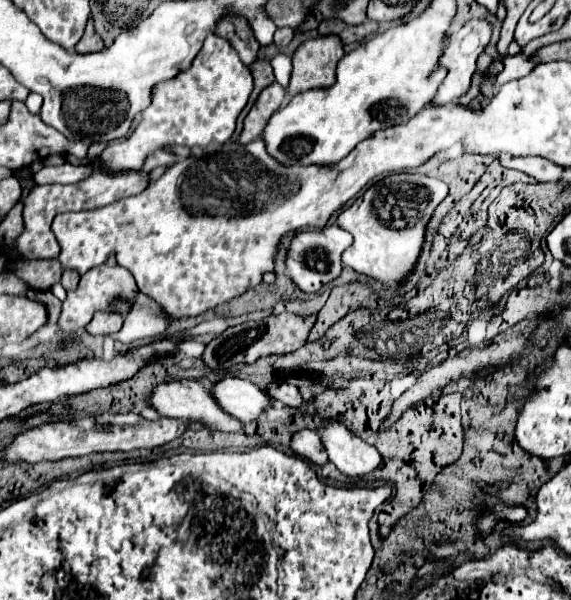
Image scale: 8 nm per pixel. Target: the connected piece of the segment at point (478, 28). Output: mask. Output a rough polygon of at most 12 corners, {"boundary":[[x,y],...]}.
{"boundary":[[472,19],[450,35],[438,61],[448,75],[430,105],[470,89],[492,25]]}

